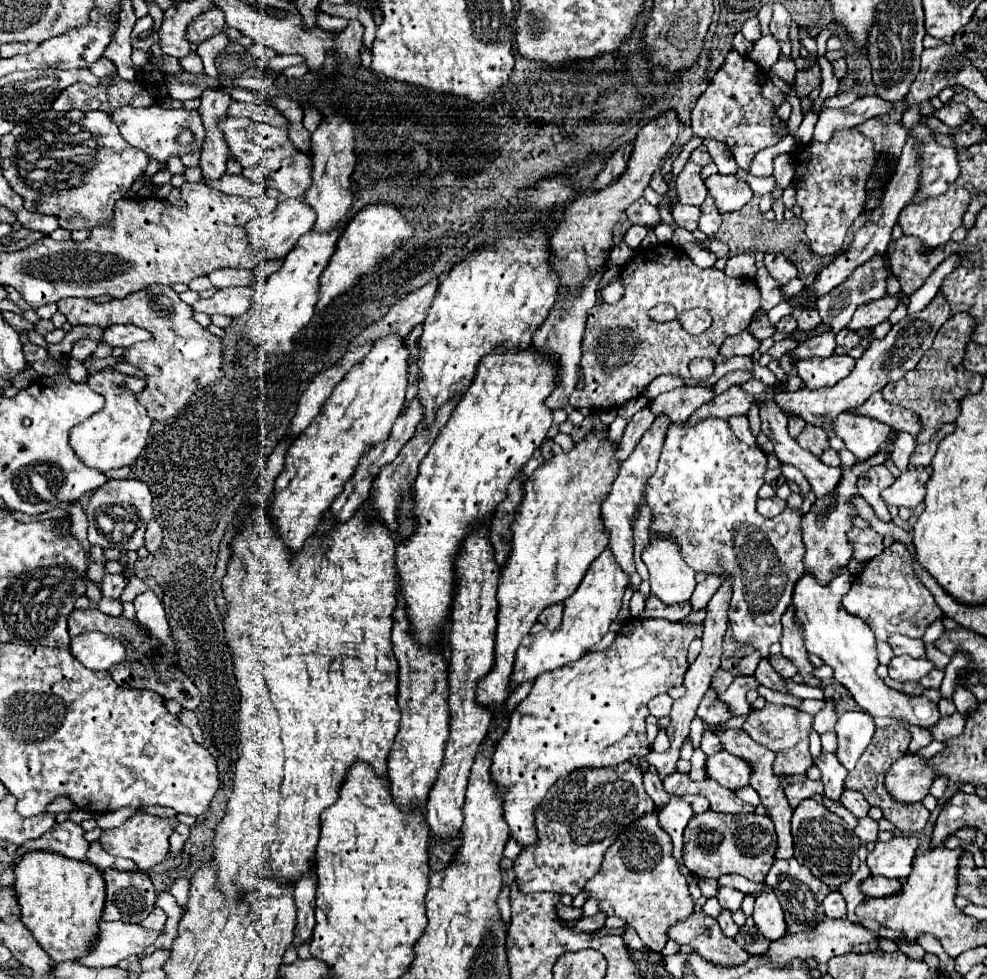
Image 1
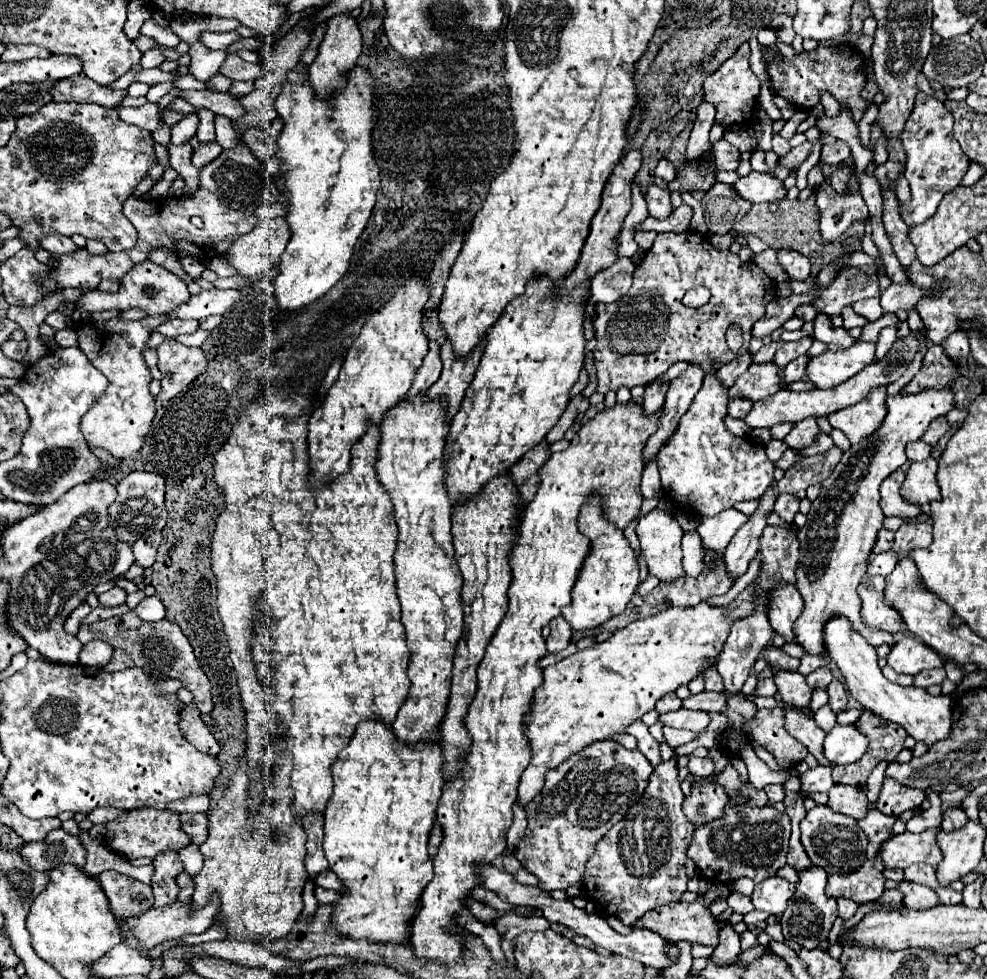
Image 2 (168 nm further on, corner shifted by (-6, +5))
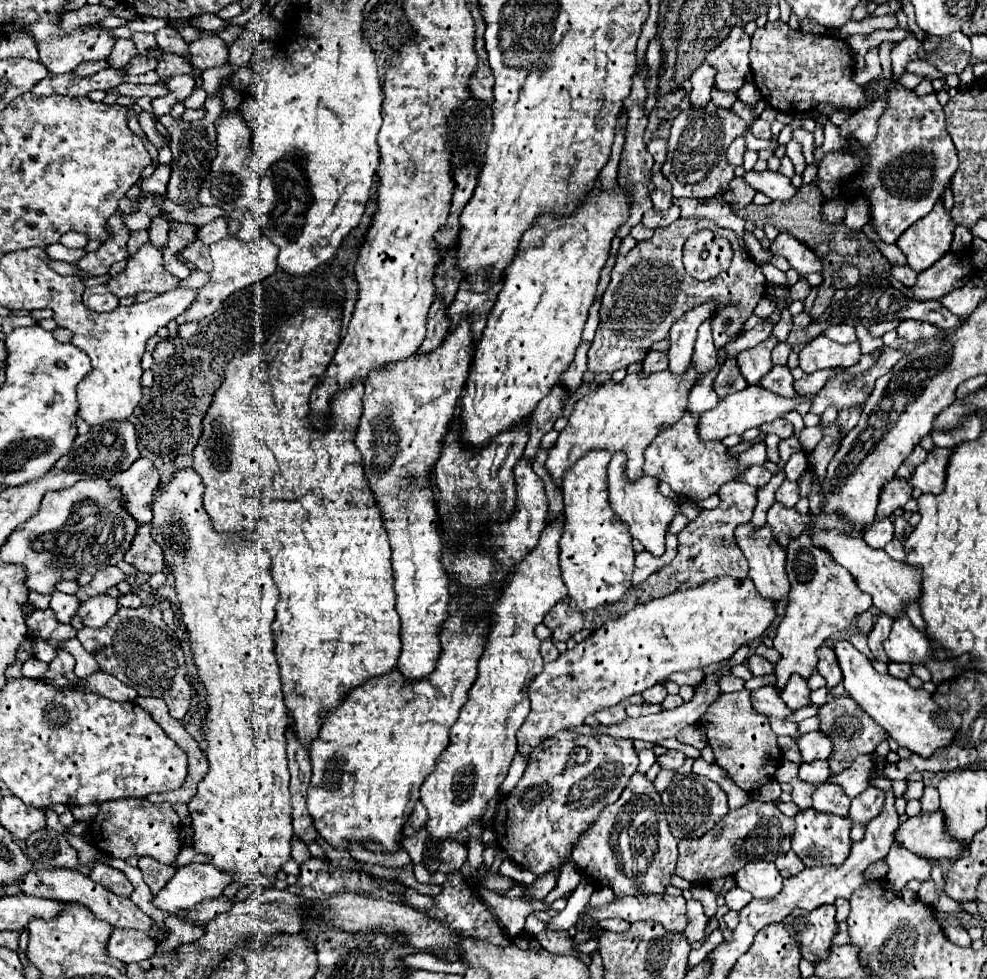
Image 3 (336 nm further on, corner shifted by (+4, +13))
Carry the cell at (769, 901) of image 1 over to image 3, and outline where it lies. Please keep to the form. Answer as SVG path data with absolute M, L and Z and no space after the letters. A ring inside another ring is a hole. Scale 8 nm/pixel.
M749 862L735 874L737 886L751 892L753 898L773 898L781 892L783 878L775 868L775 862Z

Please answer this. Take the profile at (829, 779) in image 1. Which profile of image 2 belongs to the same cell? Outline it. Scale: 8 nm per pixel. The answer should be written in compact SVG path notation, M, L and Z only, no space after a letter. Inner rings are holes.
M785 706L783 710L785 710L787 732L791 732L791 736L795 736L801 744L805 744L809 748L809 752L819 760L821 766L831 766L823 756L825 732L815 724L815 720L811 716L807 716L803 710L795 710L789 706Z

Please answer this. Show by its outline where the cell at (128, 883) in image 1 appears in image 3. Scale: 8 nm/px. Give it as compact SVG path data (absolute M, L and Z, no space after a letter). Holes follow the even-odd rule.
M97 862L93 866L89 878L95 880L95 882L101 882L107 890L111 890L111 892L115 892L119 896L131 896L131 892L133 892L133 884L127 880L127 876L123 872L119 872L119 870L115 870L115 868L107 866L107 864Z

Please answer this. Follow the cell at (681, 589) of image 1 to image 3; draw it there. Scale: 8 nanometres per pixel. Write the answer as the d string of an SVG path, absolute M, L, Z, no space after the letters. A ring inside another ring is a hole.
M613 454L611 462L609 462L609 502L611 502L611 508L613 508L615 516L619 516L619 520L629 526L629 534L635 540L639 540L647 552L651 552L653 556L663 556L665 532L667 532L667 526L673 520L673 516L679 512L679 506L671 498L665 498L657 490L657 484L659 484L659 480L653 480L651 476L643 476L637 482L629 482L625 476L625 456Z

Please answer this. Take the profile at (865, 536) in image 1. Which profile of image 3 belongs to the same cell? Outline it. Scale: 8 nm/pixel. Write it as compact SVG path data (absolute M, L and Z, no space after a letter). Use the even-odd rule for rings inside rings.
M889 518L883 520L875 520L871 524L869 530L863 532L863 540L871 546L871 548L885 548L885 544L889 540L893 540L893 524Z

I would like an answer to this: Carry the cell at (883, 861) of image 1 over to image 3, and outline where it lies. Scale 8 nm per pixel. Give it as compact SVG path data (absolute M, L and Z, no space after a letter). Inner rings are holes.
M921 812L913 818L907 818L899 824L893 834L893 840L899 842L909 852L923 858L951 858L955 860L961 854L961 846L949 840L943 834L943 814L941 812Z

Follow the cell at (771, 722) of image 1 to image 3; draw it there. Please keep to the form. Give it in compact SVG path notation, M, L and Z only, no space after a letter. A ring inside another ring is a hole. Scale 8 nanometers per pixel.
M749 690L721 694L719 700L715 700L701 718L701 726L705 728L708 744L715 752L715 762L723 766L743 790L757 790L761 784L773 778L781 762L781 750L767 716L755 712L751 706Z

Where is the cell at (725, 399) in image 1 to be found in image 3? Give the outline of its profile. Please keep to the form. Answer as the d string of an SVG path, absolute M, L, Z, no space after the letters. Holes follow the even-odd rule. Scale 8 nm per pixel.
M767 338L765 342L757 344L755 348L745 350L737 356L739 370L741 370L743 378L747 380L747 384L759 384L761 378L771 372L771 368L773 368L771 350L775 348L775 344L777 344L775 338Z

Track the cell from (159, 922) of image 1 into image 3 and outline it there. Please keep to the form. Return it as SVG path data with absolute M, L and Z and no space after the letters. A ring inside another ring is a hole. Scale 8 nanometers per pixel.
M149 856L139 858L139 868L143 872L143 880L145 884L151 888L151 894L155 896L177 872L177 868L173 864L161 864L159 860L153 860Z

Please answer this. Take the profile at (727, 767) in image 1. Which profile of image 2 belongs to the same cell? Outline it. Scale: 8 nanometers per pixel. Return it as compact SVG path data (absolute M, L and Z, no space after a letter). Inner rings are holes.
M691 756L687 768L689 768L689 774L703 778L703 776L709 776L709 774L713 772L715 764L713 764L711 758L697 758L697 756Z

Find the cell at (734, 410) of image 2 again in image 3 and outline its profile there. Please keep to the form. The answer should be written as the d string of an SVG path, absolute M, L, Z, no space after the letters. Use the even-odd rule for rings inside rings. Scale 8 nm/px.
M735 358L727 360L721 366L721 370L719 370L719 374L713 382L713 390L717 392L719 398L725 398L725 396L729 396L733 392L739 392L743 388L747 388L747 382L745 382L745 378L741 376L741 372L737 368L737 360Z

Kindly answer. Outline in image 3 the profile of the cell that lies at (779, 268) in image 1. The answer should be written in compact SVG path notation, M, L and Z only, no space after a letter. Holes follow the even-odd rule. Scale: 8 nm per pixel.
M781 232L771 242L771 252L777 256L783 256L793 270L797 270L801 276L807 276L811 272L821 272L819 258L799 240L795 240L791 234Z

